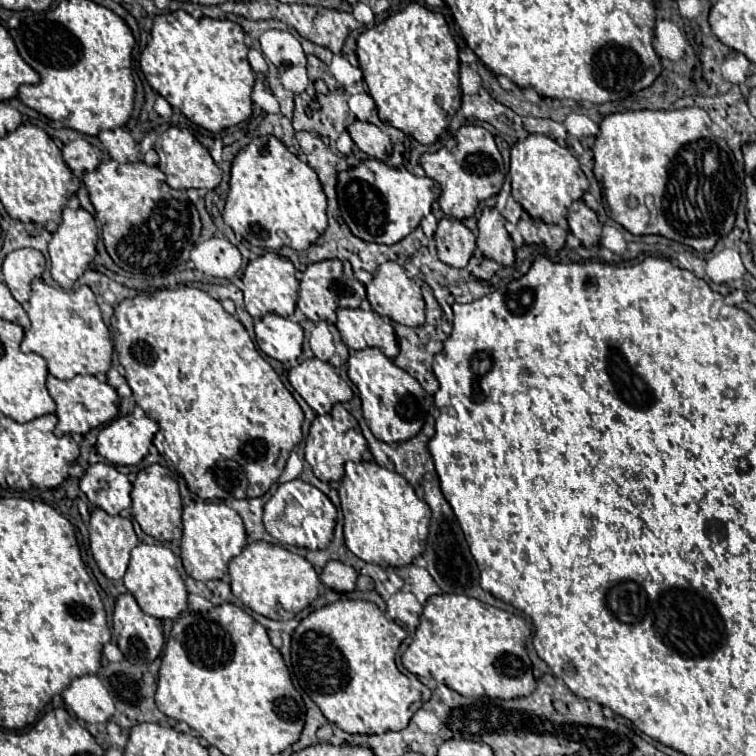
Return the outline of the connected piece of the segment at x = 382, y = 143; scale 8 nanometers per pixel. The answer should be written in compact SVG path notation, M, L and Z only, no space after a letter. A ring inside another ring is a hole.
M352 122L348 126L348 134L352 136L354 144L372 158L386 160L392 154L390 138L370 122Z

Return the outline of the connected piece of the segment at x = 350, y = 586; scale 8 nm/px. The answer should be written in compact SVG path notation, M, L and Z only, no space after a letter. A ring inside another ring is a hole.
M330 560L320 574L320 580L336 592L352 592L356 588L356 578L356 570L340 560Z

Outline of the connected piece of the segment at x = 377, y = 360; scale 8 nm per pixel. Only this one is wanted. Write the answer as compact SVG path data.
M364 348L364 350L352 352L347 364L348 378L358 388L358 396L362 400L364 420L378 440L386 444L406 442L422 430L424 414L426 414L424 412L424 388L414 376L398 368L378 348Z

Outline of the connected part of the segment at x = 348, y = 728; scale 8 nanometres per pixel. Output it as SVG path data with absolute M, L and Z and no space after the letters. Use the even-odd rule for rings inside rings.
M338 600L334 604L328 604L324 608L318 608L314 610L312 614L308 614L300 624L298 628L294 630L292 634L292 670L294 670L294 676L300 684L300 688L316 702L316 706L322 710L322 714L334 722L340 730L348 732L348 734L384 734L384 732L390 732L390 730L404 730L410 722L410 718L414 716L414 712L418 708L422 708L422 704L430 698L430 688L424 686L424 684L416 684L412 682L410 678L406 678L398 668L396 668L396 662L394 662L394 654L398 652L398 646L400 642L406 638L406 632L392 620L388 620L384 616L384 612L374 604L374 602L366 602L366 600Z

